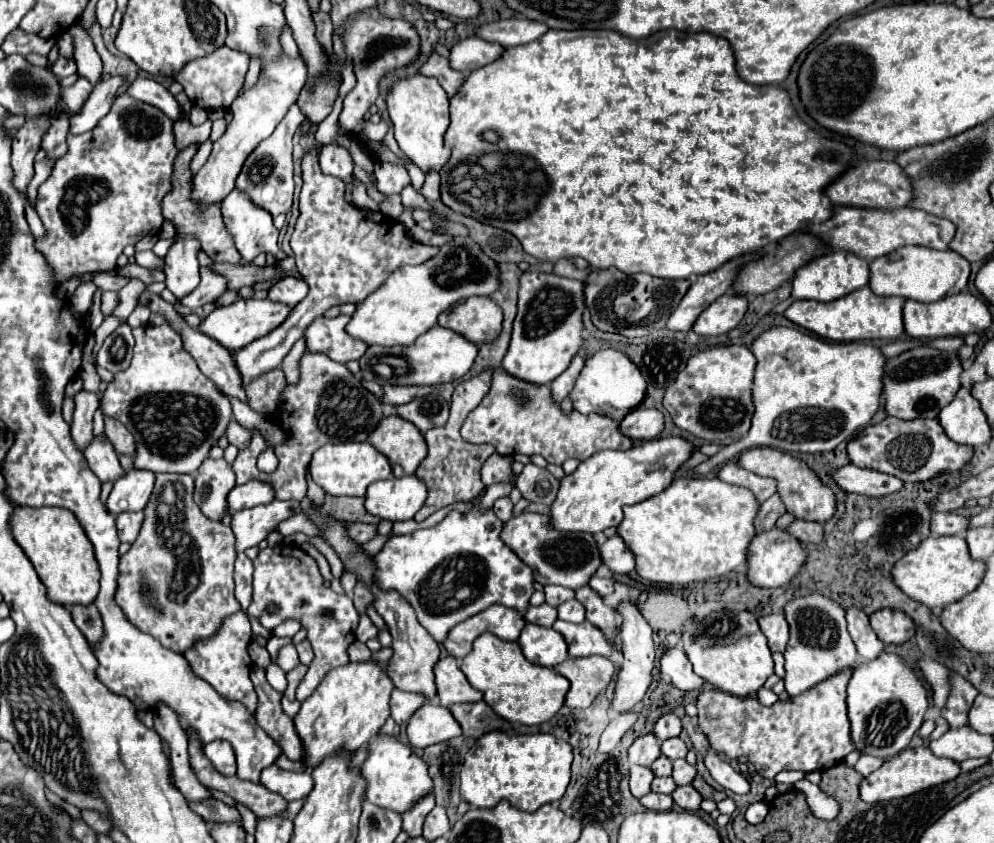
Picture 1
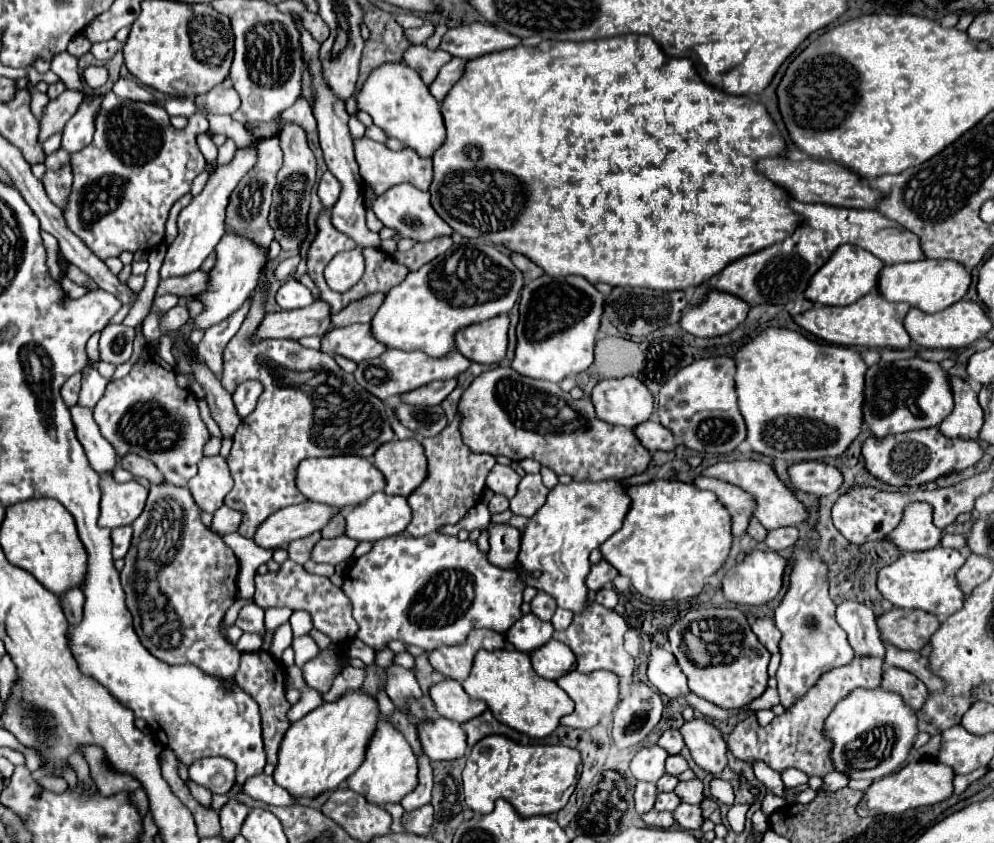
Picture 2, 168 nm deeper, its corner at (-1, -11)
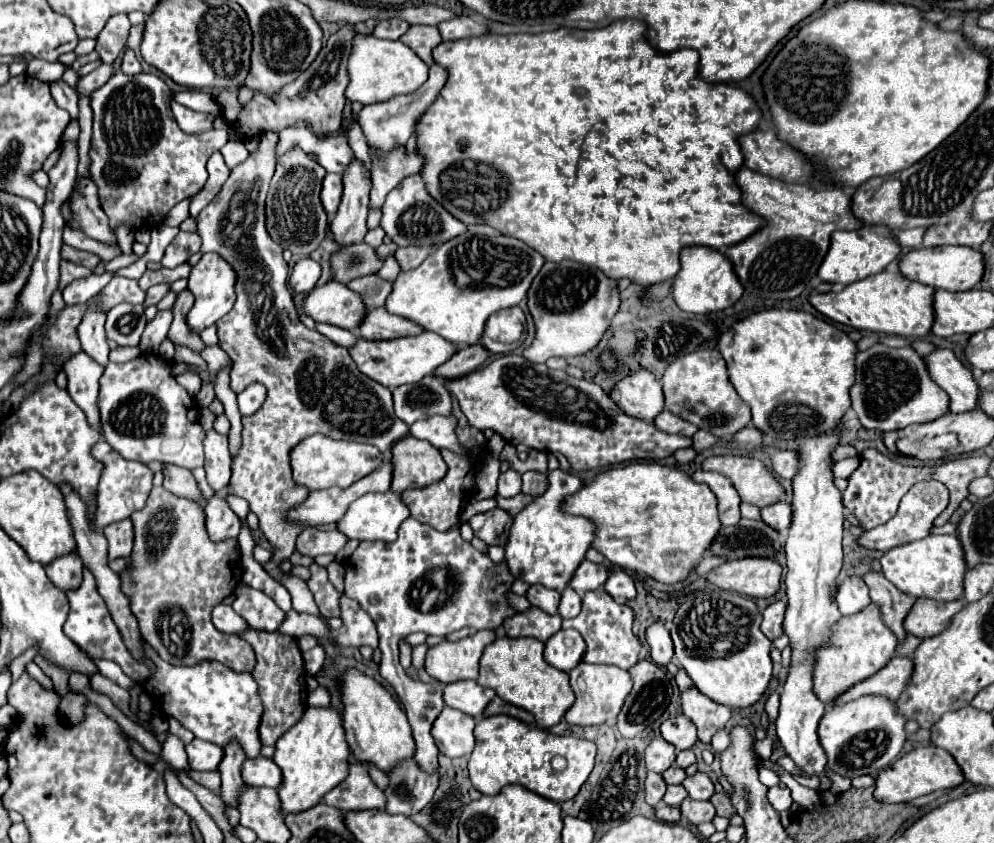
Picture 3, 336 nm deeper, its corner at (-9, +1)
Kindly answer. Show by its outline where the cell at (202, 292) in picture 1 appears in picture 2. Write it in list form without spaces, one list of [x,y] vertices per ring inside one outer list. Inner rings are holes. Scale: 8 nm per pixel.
[[[177,304],[175,308],[171,308],[169,312],[163,314],[159,328],[161,328],[161,332],[177,330],[177,328],[181,328],[187,320],[189,320],[189,308],[187,308],[185,304]]]

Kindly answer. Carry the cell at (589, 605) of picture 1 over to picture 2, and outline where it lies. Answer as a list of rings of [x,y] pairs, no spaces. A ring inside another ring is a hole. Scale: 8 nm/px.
[[[617,478],[609,480],[573,480],[571,484],[557,484],[545,506],[529,520],[521,538],[521,580],[527,586],[549,592],[559,608],[581,614],[589,606],[589,590],[585,578],[589,574],[589,554],[599,548],[615,530],[621,528],[623,518],[631,508],[631,498],[627,494],[629,484]],[[539,570],[541,576],[535,580],[531,574]]]

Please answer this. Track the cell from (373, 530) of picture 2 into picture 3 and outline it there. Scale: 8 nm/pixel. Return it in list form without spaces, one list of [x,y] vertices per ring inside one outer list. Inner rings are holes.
[[[367,494],[355,500],[349,512],[345,512],[345,516],[337,520],[337,530],[347,538],[359,542],[393,542],[397,538],[401,522],[407,516],[407,506],[399,500],[397,494]]]

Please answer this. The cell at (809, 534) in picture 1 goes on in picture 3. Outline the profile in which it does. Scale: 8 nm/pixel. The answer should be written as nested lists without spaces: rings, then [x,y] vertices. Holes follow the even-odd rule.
[[[779,500],[771,506],[765,506],[765,508],[761,508],[761,518],[767,524],[771,524],[771,528],[785,532],[791,524],[791,504],[787,504],[785,500]]]

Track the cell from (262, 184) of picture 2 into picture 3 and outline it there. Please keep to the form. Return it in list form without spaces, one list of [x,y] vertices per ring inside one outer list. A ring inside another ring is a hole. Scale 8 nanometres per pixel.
[[[267,132],[267,136],[261,136],[259,148],[249,154],[243,164],[231,170],[221,192],[201,210],[197,228],[203,240],[201,252],[217,252],[237,274],[235,304],[231,312],[217,322],[219,346],[233,360],[229,374],[231,390],[239,394],[253,382],[267,388],[263,408],[253,416],[243,418],[243,444],[231,466],[233,476],[229,492],[249,502],[249,508],[259,516],[261,532],[273,546],[271,560],[263,564],[265,572],[289,590],[297,612],[319,616],[307,582],[279,568],[283,560],[291,558],[295,552],[295,538],[305,530],[305,526],[289,522],[287,512],[303,504],[309,494],[307,488],[295,488],[289,452],[299,440],[313,434],[363,442],[387,452],[395,442],[409,434],[409,426],[395,416],[391,392],[363,376],[347,348],[331,342],[317,330],[309,330],[297,316],[291,290],[287,290],[289,266],[283,260],[283,250],[265,230],[265,198],[275,172],[275,144],[277,134]],[[295,340],[311,342],[313,350],[297,350],[293,344]]]

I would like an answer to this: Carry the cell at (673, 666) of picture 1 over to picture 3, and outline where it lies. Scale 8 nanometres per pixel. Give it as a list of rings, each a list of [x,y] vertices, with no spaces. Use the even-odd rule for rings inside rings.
[[[653,622],[647,630],[645,630],[645,640],[651,648],[651,658],[655,664],[665,666],[671,662],[673,658],[673,644],[671,644],[671,636],[669,630],[663,626],[663,622]]]

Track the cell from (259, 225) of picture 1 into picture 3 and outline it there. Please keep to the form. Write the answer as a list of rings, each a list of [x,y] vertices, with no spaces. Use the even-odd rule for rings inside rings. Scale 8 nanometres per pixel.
[[[203,254],[199,264],[195,264],[191,268],[189,286],[187,288],[193,292],[195,302],[193,302],[193,308],[187,312],[185,320],[187,320],[187,324],[189,324],[189,328],[193,332],[201,334],[207,326],[215,324],[219,318],[223,318],[231,310],[231,304],[235,304],[233,284],[235,284],[235,272],[233,272],[233,268],[221,256]]]

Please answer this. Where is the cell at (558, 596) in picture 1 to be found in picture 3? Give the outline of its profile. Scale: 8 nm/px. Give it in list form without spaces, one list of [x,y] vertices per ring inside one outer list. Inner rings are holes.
[[[531,584],[525,598],[531,602],[531,606],[535,608],[541,608],[543,612],[547,614],[555,614],[559,606],[559,592],[557,590],[549,590],[549,588],[543,588],[541,584]]]

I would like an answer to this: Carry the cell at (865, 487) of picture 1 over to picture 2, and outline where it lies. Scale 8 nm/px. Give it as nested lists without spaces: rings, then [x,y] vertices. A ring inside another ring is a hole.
[[[799,462],[789,468],[789,476],[799,490],[815,496],[829,496],[843,484],[843,474],[825,462]]]

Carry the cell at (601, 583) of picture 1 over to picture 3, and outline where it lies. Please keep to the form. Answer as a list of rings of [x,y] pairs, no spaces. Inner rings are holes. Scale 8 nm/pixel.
[[[611,570],[603,588],[619,604],[626,604],[631,598],[635,598],[635,594],[637,594],[635,592],[635,580],[625,570]]]

